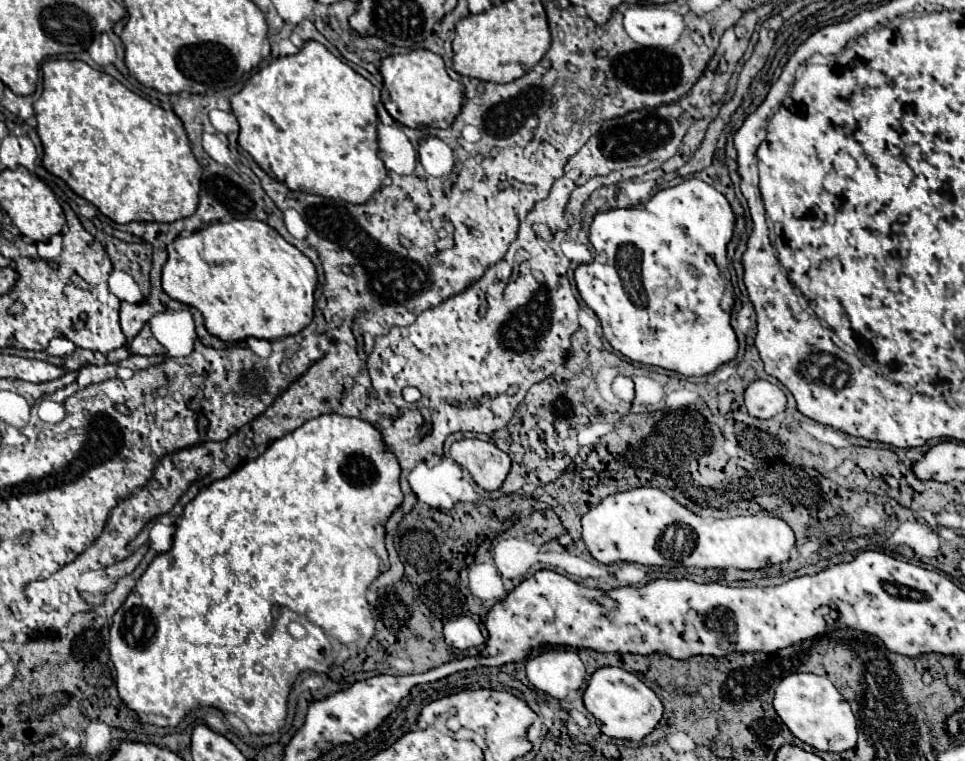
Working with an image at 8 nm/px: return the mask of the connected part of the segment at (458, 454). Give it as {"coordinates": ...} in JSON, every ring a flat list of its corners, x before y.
{"coordinates":[[462,438,452,444,450,456,466,468,474,482,484,490,498,490,508,476,510,458,494,442]]}

